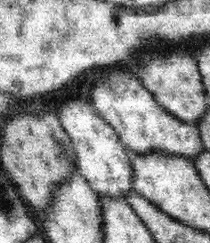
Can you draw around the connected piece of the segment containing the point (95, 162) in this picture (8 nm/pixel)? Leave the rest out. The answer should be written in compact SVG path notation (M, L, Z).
M65 98L65 104L61 104L57 108L56 116L59 117L65 133L69 135L71 143L73 143L73 149L75 149L76 156L76 170L81 173L90 184L90 187L98 194L113 197L123 197L130 191L135 191L133 186L133 169L131 163L131 154L127 148L120 142L119 135L114 128L94 110L93 106L89 102L69 102L67 104L67 98Z

